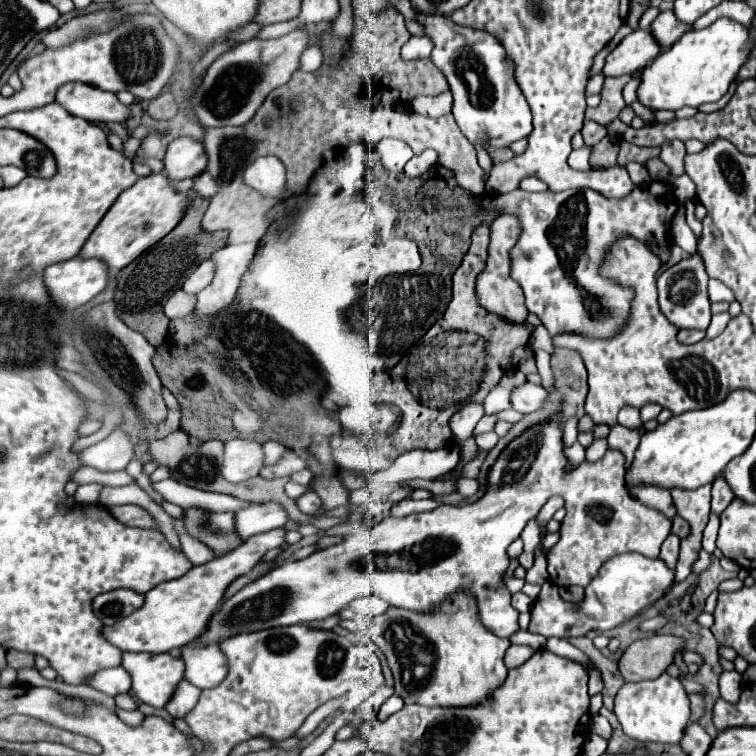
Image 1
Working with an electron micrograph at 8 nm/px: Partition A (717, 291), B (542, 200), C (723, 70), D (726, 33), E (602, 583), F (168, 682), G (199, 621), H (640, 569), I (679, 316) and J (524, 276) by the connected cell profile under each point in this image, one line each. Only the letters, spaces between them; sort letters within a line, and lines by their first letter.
A
B J
C D
E H
F
G
I

